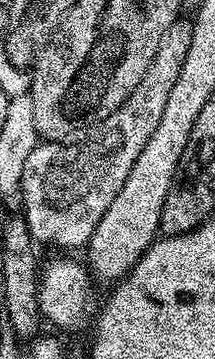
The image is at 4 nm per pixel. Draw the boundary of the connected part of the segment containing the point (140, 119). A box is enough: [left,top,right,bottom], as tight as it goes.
[19,18,193,249]

